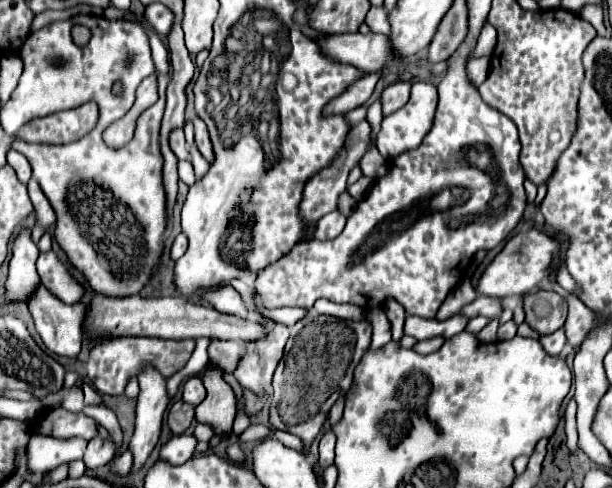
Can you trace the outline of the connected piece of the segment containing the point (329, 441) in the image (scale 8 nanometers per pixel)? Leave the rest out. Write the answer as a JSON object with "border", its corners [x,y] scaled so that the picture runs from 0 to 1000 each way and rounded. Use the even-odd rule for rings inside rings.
{"border":[[[541,881],[531,885],[531,893],[525,898],[521,906],[521,951],[525,959],[534,959],[544,951],[544,939],[547,939],[547,893]]]}

